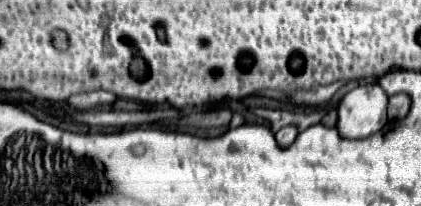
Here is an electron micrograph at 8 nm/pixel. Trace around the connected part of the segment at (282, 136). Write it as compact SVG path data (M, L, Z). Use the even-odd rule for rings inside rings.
M287 126L287 128L281 128L281 130L275 134L275 140L277 140L277 144L279 144L281 148L287 148L287 146L293 144L295 136L297 136L297 128Z

